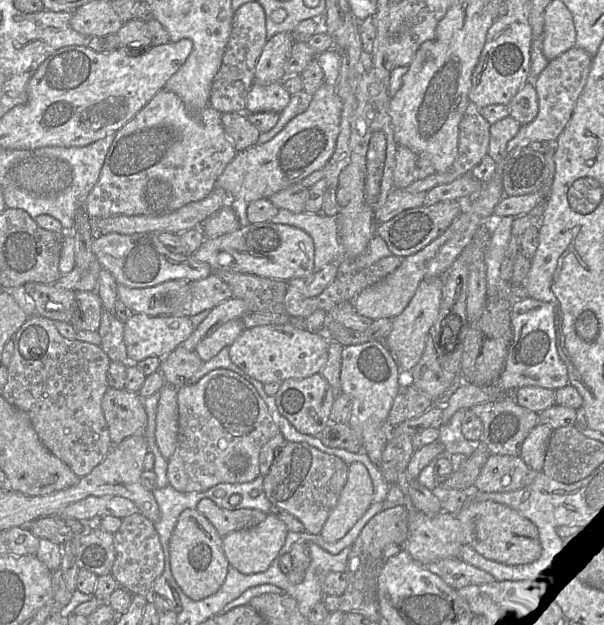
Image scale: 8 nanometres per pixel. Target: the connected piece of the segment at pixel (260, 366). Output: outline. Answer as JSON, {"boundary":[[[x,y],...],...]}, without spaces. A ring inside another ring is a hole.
{"boundary":[[[292,324],[264,325],[244,329],[229,347],[231,361],[263,384],[320,373],[328,359],[329,339],[323,333],[311,333]]]}

